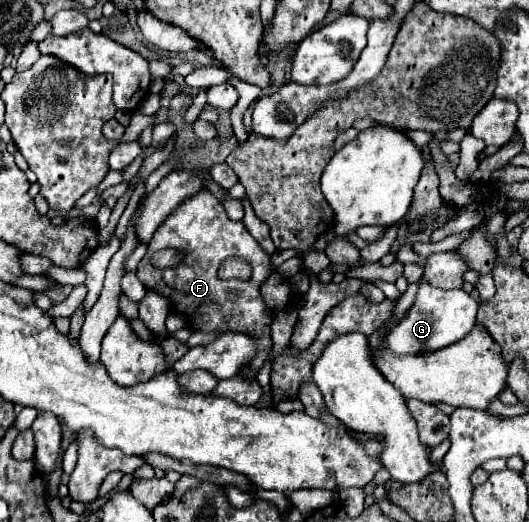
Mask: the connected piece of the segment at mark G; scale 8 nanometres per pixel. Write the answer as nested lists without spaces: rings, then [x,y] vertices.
[[[421,282],[415,294],[415,302],[405,312],[405,316],[397,322],[397,326],[385,336],[387,348],[397,356],[403,354],[419,356],[427,352],[437,352],[449,344],[459,342],[461,338],[467,336],[467,332],[473,330],[477,308],[479,302],[473,300],[463,288],[441,290],[431,286],[429,282]]]

